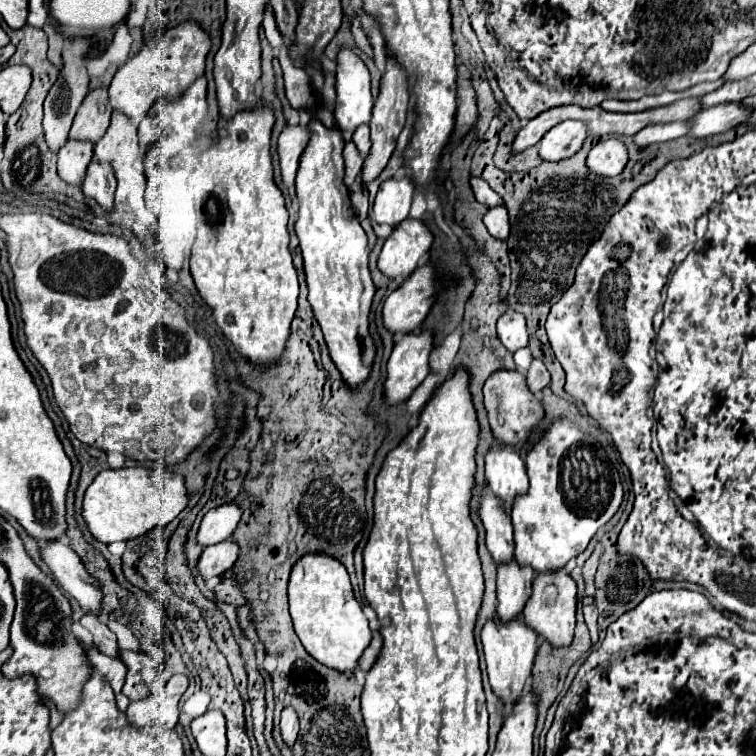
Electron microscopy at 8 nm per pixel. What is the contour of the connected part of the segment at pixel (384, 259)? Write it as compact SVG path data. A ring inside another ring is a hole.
M416 219L402 221L402 225L398 225L386 239L378 255L378 269L394 281L406 279L426 257L432 239L426 223Z

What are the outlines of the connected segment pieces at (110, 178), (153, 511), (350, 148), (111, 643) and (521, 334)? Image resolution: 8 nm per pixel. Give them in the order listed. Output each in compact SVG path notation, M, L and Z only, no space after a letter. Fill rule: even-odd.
M92 161L82 183L82 191L86 197L94 197L104 211L114 209L114 193L116 193L116 175L108 163Z
M122 467L122 469L106 469L100 471L94 481L84 491L82 499L82 519L92 533L92 537L100 543L112 541L128 541L154 527L168 525L184 507L186 507L186 487L184 479L178 473L170 471L150 471L144 467ZM172 477L172 491L168 491L168 479Z
M348 141L346 143L346 185L354 185L356 177L362 173L362 165L364 165L364 157L358 153L356 149L356 143L354 141Z
M84 615L80 619L82 627L88 629L94 637L94 643L98 645L98 649L104 653L104 655L110 655L110 657L118 657L118 645L116 645L116 635L96 617L96 615Z
M508 311L498 319L498 339L514 353L528 345L526 319L520 313Z

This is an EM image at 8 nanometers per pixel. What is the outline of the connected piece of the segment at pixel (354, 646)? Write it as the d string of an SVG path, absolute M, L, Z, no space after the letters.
M306 555L294 563L288 581L290 615L294 629L306 647L306 651L320 663L338 669L352 671L362 655L362 649L370 645L368 619L362 613L360 603L354 597L346 567L332 555Z

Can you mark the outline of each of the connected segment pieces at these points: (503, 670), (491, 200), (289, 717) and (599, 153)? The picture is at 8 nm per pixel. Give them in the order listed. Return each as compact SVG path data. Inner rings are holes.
M494 617L482 629L482 643L484 643L484 657L486 657L486 665L488 665L488 677L490 677L492 691L496 693L496 697L502 699L504 713L508 715L514 709L514 703L522 695L524 685L532 675L534 657L536 657L536 651L538 651L538 637L520 619L514 619L508 625L502 625Z
M472 177L470 183L472 183L474 195L476 195L476 199L478 199L480 203L484 203L486 207L498 207L498 205L502 205L502 197L500 197L484 179Z
M286 707L282 711L282 717L280 717L280 735L282 735L282 739L284 739L284 743L288 747L292 747L296 743L296 737L298 737L298 715L290 707Z
M612 137L612 139L600 141L592 147L592 151L586 159L586 167L590 167L590 171L594 171L594 175L614 177L614 175L622 173L626 161L628 161L626 145L620 139Z

